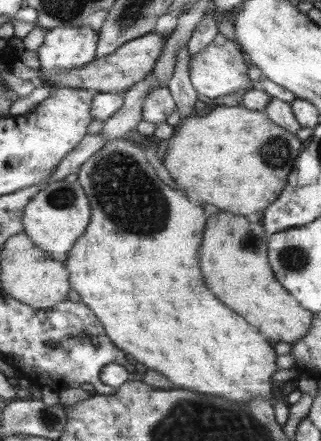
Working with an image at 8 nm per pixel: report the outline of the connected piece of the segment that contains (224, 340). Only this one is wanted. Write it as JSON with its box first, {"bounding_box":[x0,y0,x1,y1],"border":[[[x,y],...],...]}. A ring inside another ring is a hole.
{"bounding_box":[66,138,277,402],"border":[[[119,138],[106,143],[96,154],[93,154],[77,171],[77,181],[86,191],[87,197],[91,201],[91,221],[88,224],[88,230],[84,232],[84,236],[76,242],[76,246],[71,250],[66,258],[68,273],[71,275],[71,288],[76,291],[83,303],[87,303],[96,314],[100,314],[100,322],[104,322],[104,326],[108,326],[108,335],[111,342],[119,347],[120,350],[128,350],[128,354],[132,354],[140,364],[144,364],[146,368],[158,370],[160,374],[170,379],[176,389],[196,390],[206,392],[206,394],[220,394],[220,396],[230,399],[234,402],[248,402],[253,398],[260,397],[272,398],[272,388],[276,385],[272,381],[272,375],[277,371],[276,354],[272,350],[272,346],[266,342],[266,338],[260,336],[260,331],[256,327],[250,326],[242,316],[238,316],[236,312],[232,312],[230,308],[226,308],[212,292],[210,288],[204,284],[202,272],[200,272],[200,264],[198,264],[198,248],[202,242],[202,230],[204,224],[208,221],[209,215],[202,208],[190,208],[190,202],[180,196],[176,190],[172,190],[170,186],[166,186],[158,177],[156,170],[146,157],[146,146],[132,141],[131,138]]]}

